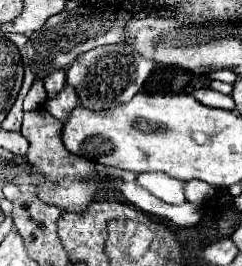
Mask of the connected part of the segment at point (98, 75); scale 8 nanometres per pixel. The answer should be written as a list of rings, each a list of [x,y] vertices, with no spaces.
[[[117,43],[117,45],[95,47],[93,51],[79,55],[73,61],[73,65],[67,69],[67,85],[75,89],[81,107],[91,111],[105,111],[105,109],[113,109],[117,105],[129,103],[135,97],[135,93],[139,93],[145,79],[153,71],[153,67],[155,67],[155,61],[141,57],[129,45]]]

